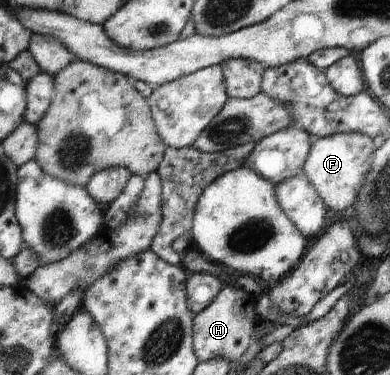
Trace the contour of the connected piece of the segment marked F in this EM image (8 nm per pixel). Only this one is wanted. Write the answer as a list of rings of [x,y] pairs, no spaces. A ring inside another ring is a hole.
[[[338,133],[313,138],[302,172],[329,210],[350,212],[356,203],[356,197],[374,161],[372,140],[373,138],[364,133]]]

